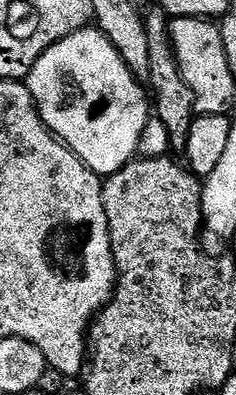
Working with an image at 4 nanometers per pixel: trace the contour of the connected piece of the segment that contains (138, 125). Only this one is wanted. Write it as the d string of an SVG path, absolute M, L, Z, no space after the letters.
M88 26L58 40L52 48L45 50L45 54L41 54L41 58L37 58L31 72L25 77L25 83L33 94L47 129L76 156L80 156L100 178L119 172L129 161L136 159L141 130L145 130L145 122L149 118L149 96L141 81L131 73L129 66L125 66L113 42L109 42L98 27Z

